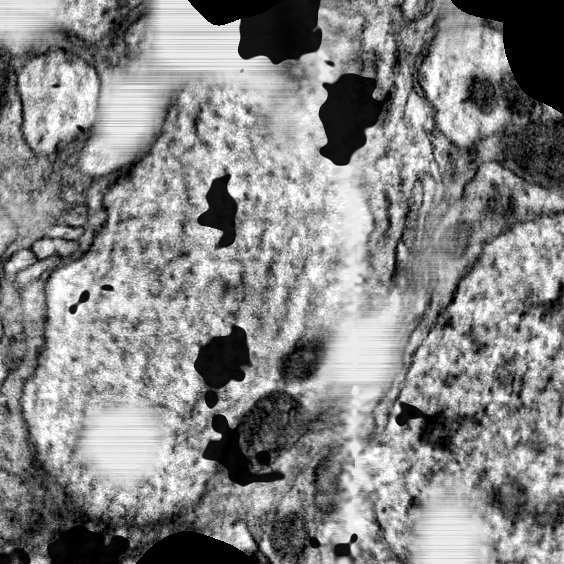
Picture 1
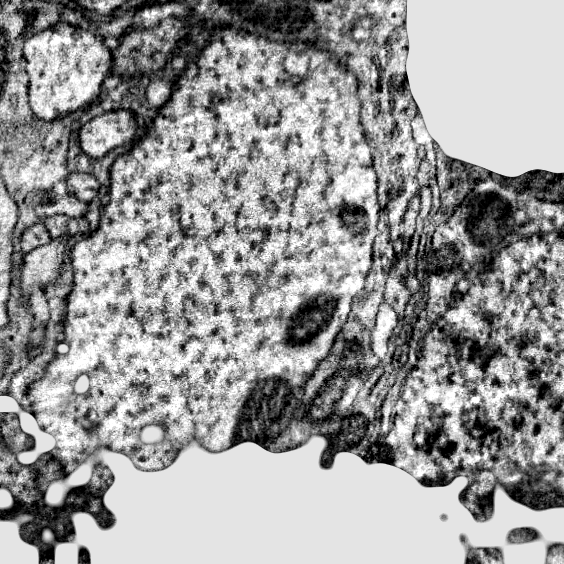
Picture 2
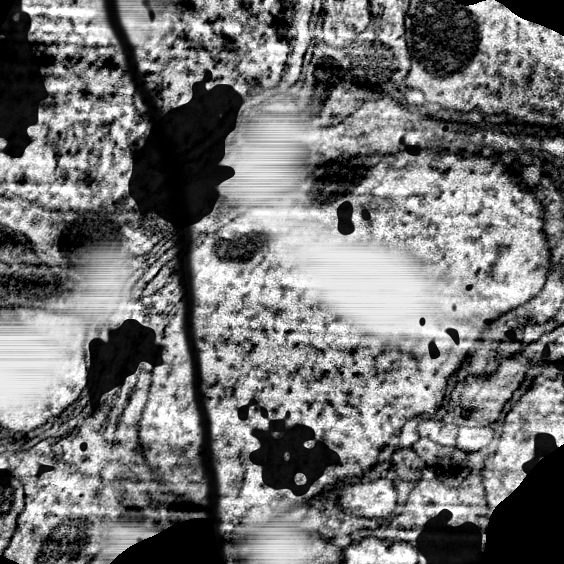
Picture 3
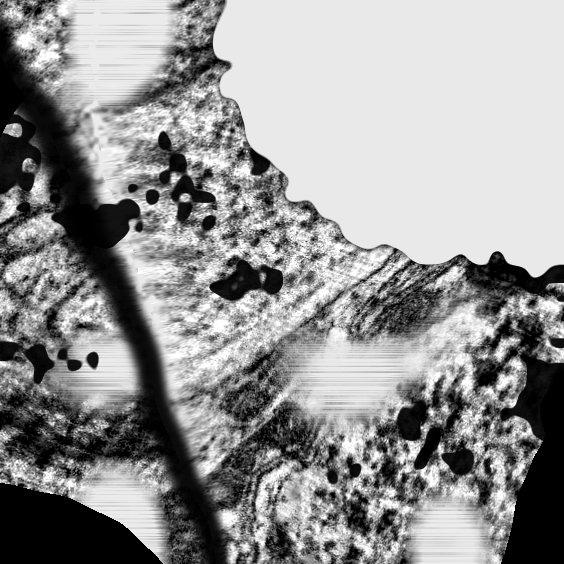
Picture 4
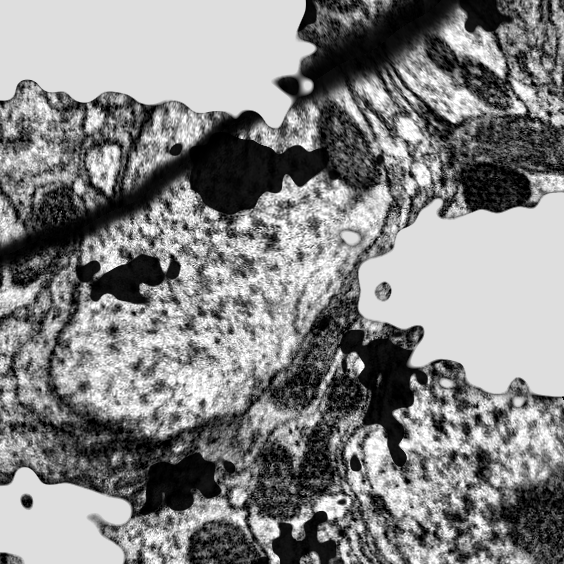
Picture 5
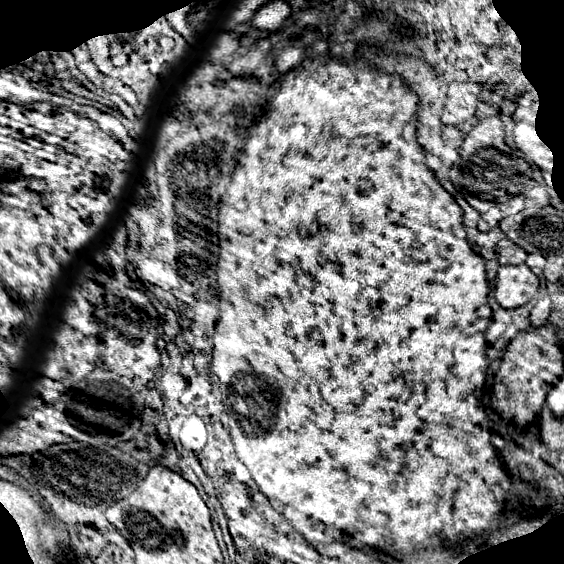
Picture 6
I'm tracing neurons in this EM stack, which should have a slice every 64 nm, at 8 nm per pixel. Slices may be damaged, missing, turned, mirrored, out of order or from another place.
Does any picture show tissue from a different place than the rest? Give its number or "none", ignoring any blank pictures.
none

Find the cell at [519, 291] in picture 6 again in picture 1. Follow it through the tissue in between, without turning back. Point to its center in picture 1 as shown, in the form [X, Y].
[105, 155]

